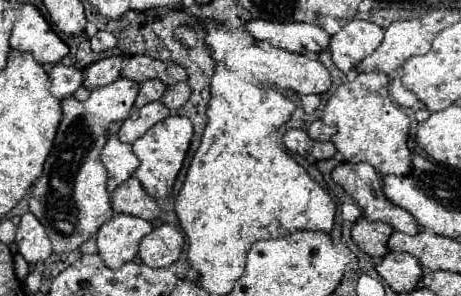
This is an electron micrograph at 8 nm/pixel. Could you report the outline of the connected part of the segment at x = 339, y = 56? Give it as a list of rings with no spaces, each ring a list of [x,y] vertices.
[[[348,20],[330,40],[332,60],[342,72],[352,72],[382,42],[384,30],[368,20]]]

